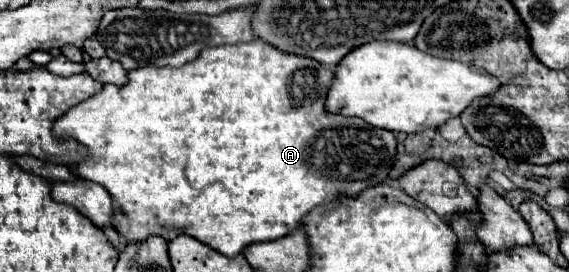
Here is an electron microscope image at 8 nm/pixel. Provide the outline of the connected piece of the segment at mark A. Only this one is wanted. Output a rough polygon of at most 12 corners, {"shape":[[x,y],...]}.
{"shape":[[255,38],[67,110],[125,240],[225,256],[389,178]]}

